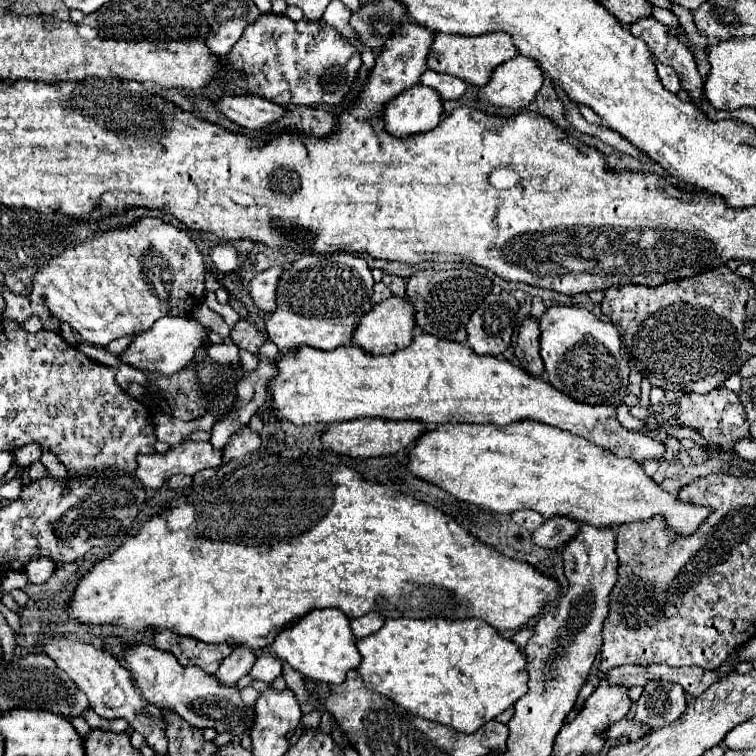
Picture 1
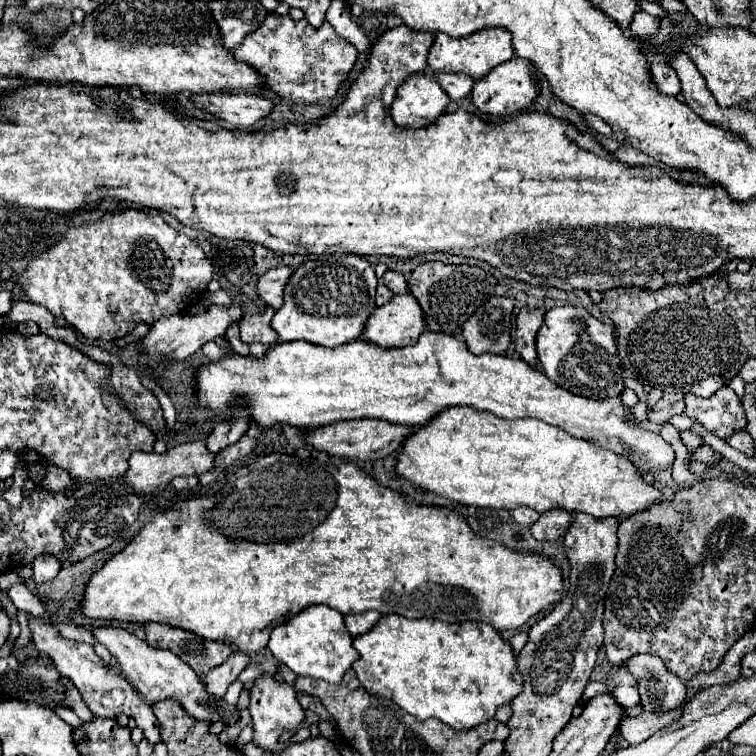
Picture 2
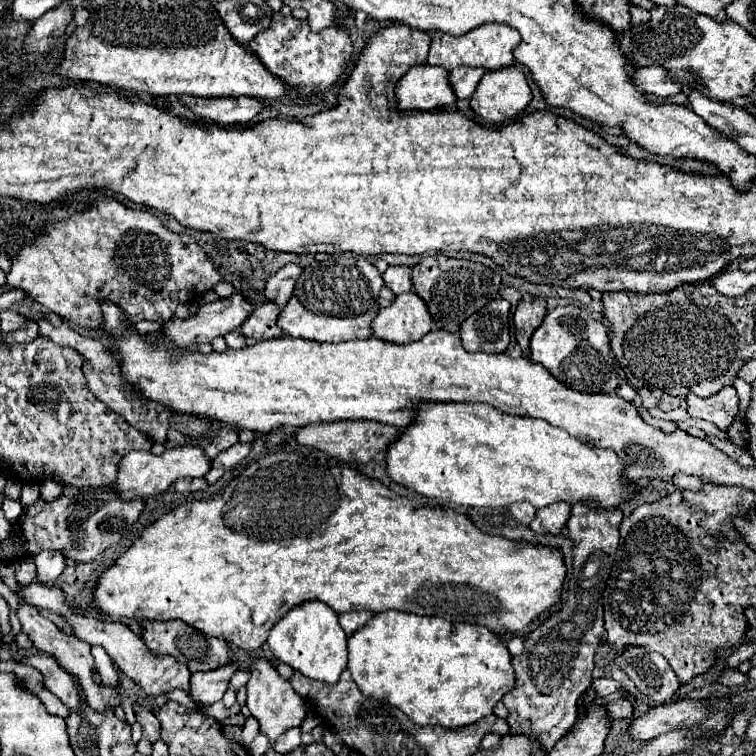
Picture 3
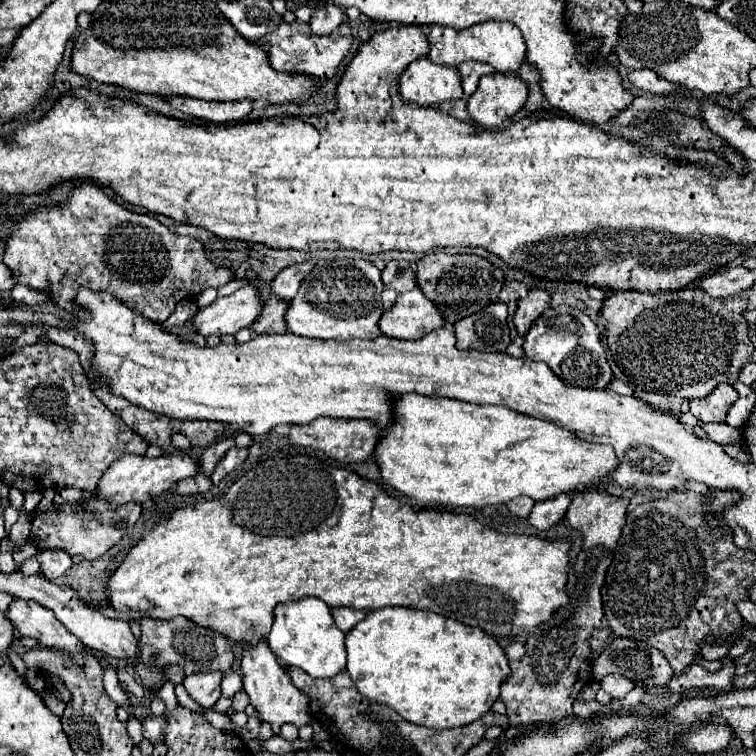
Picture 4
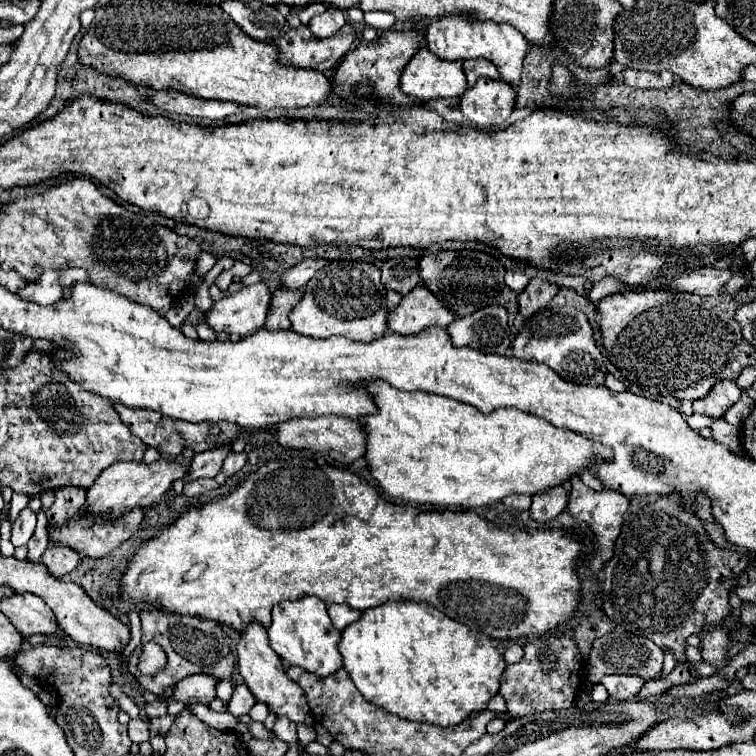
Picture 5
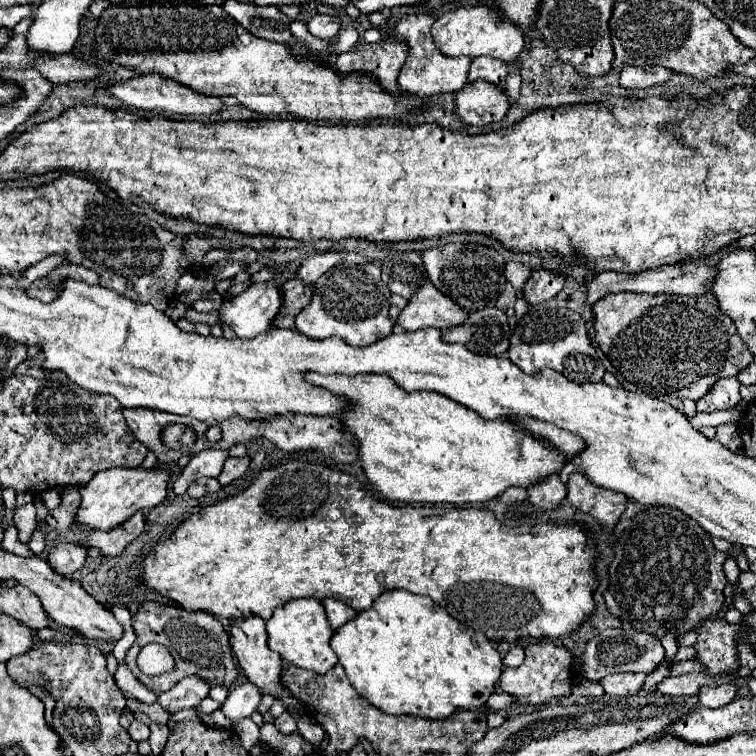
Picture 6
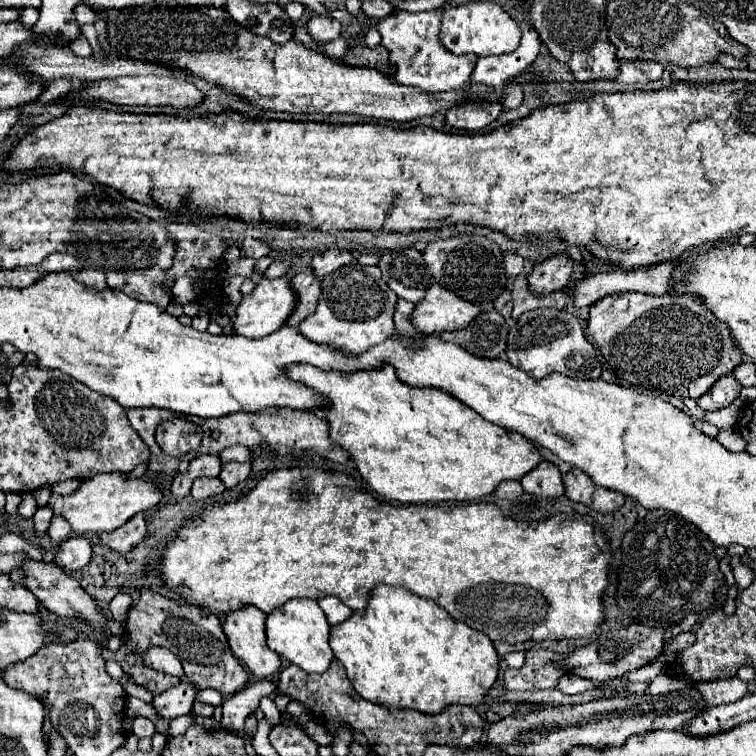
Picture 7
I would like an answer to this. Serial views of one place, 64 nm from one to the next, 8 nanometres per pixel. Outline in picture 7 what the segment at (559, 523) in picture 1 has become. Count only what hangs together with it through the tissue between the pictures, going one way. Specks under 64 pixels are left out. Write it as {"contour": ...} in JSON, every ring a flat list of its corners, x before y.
{"contour":[[552,462,540,464,540,468,536,472,528,472,528,476,524,476,524,480,520,480,520,482,522,482,524,492,528,492,532,496,558,498,564,494,564,482,562,482,560,470]]}

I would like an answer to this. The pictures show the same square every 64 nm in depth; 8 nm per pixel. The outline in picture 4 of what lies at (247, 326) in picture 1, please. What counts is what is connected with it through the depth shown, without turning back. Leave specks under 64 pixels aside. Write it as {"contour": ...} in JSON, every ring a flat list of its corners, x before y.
{"contour":[[268,296,262,302,262,312,260,316,254,320,254,324,250,326,250,330,254,330,256,334,284,334,284,308,288,304,284,304,282,300,276,300,276,296]]}

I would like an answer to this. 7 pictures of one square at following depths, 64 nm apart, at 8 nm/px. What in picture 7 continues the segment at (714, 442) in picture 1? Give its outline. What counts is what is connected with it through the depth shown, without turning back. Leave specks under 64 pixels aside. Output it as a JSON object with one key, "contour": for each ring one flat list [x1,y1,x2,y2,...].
{"contour":[[732,374,728,376,722,376,704,396,700,396,696,402,702,410,706,412,714,412,714,410,720,410,720,408,726,408,730,406,738,396,740,396,740,390,742,386,734,380]]}

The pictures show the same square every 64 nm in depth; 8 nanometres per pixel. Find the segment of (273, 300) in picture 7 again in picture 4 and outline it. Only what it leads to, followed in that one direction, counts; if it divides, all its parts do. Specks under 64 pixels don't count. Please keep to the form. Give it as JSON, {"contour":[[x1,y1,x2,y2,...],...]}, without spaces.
{"contour":[[250,284,242,286,226,298,216,298,210,306,200,308,190,320,194,330,208,338,212,334,236,334,242,328,248,328,252,320,260,314,260,296,258,290]]}

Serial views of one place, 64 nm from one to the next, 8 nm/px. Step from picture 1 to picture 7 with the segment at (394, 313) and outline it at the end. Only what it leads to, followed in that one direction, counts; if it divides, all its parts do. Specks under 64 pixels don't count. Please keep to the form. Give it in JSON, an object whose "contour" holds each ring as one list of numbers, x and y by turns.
{"contour":[[432,284,426,290,424,298,414,306,408,320,418,332,440,334,448,330,466,328,480,312,482,310,476,308,476,304,464,304,458,296,452,296,452,292,448,292,446,288]]}

